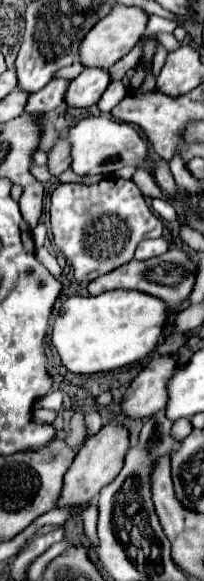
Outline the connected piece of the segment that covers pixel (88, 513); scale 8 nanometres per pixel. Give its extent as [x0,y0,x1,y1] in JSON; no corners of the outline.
[81,504,99,548]

